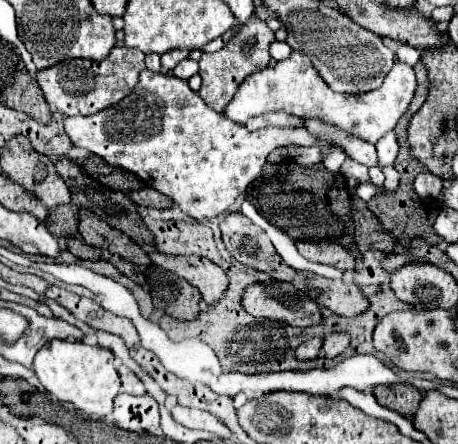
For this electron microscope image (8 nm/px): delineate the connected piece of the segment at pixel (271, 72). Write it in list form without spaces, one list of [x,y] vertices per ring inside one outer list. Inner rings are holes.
[[[293,50],[287,60],[275,62],[275,66],[267,66],[265,70],[259,70],[249,78],[245,78],[237,88],[235,96],[231,98],[231,102],[225,106],[223,114],[233,122],[245,124],[253,116],[261,116],[271,110],[283,110],[303,120],[319,118],[353,138],[375,144],[381,136],[385,136],[389,130],[395,128],[397,120],[403,116],[415,94],[415,86],[417,82],[413,68],[397,62],[393,64],[391,72],[385,76],[385,82],[377,90],[347,96],[337,94],[321,80],[311,60],[305,54]]]

